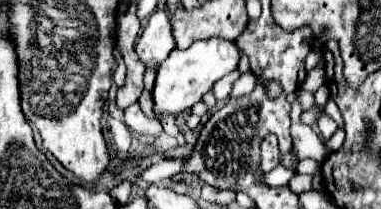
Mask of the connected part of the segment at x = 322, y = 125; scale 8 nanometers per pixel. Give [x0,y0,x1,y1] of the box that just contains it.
[318,115,338,141]

